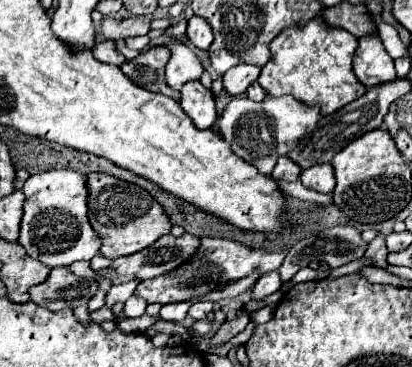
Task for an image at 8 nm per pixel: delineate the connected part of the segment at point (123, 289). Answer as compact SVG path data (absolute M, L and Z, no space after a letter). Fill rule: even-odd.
M127 282L127 284L121 284L121 286L111 286L109 292L107 292L107 306L111 308L117 302L127 302L133 296L137 284L139 282Z

